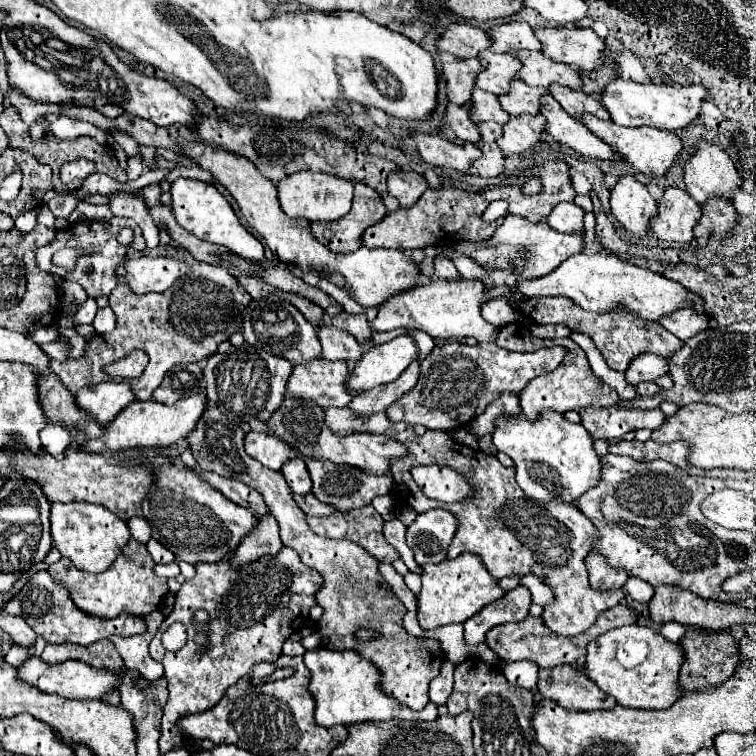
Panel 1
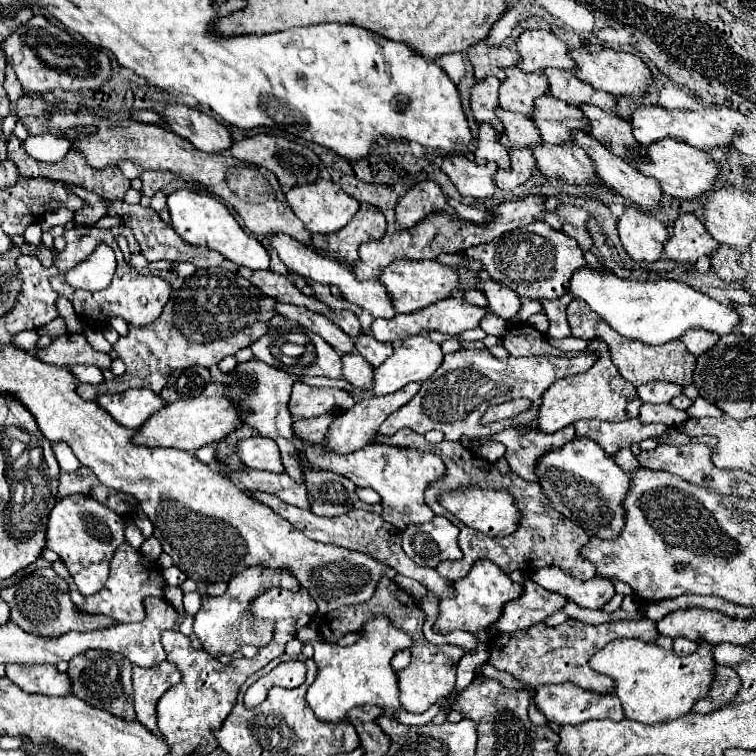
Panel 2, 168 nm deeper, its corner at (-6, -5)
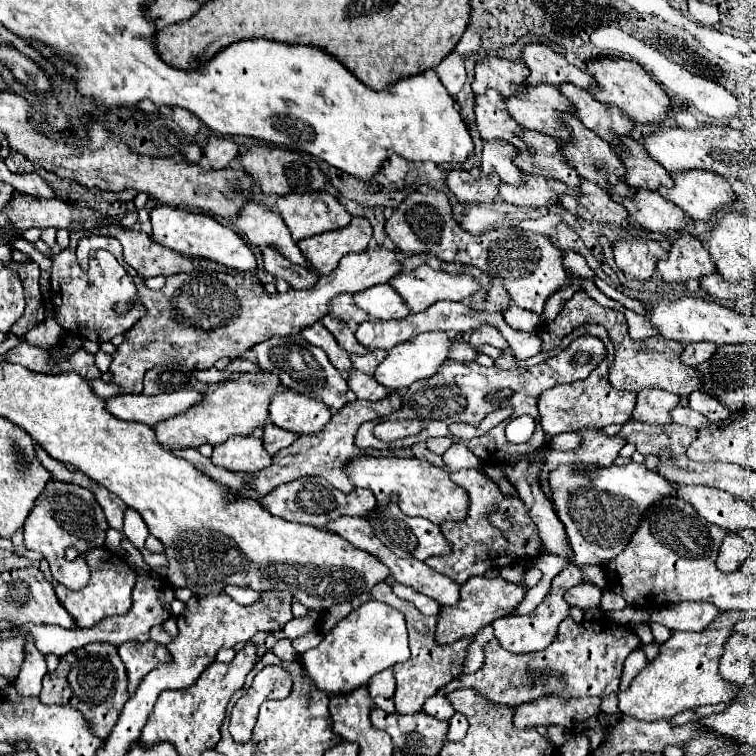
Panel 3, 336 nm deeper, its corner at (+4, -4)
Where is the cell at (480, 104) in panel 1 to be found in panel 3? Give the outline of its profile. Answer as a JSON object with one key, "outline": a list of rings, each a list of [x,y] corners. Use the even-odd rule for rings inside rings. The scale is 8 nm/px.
{"outline":[[[524,129],[518,133],[522,141],[526,141],[526,149],[518,149],[514,157],[514,165],[520,167],[522,171],[528,173],[538,173],[538,175],[550,175],[554,179],[564,181],[570,187],[578,187],[578,173],[560,157],[558,153],[558,141],[550,135],[538,133],[534,129]]]}

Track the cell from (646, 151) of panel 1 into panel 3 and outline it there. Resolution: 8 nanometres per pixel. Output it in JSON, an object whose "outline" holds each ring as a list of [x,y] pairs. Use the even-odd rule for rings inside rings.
{"outline":[[[688,169],[670,175],[674,187],[660,187],[658,193],[678,205],[690,219],[706,221],[722,207],[726,207],[734,197],[730,183],[718,173]]]}

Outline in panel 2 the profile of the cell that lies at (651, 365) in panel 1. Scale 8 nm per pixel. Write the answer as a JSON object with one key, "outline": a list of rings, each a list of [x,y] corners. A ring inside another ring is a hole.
{"outline":[[[648,382],[638,386],[638,396],[644,404],[670,404],[670,400],[680,394],[682,386],[672,382]]]}

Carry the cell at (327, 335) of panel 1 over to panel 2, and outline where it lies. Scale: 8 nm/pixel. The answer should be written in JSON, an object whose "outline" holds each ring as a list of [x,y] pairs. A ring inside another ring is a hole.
{"outline":[[[358,352],[342,356],[342,372],[344,372],[344,378],[352,386],[356,386],[360,390],[366,390],[366,392],[372,390],[374,368]]]}

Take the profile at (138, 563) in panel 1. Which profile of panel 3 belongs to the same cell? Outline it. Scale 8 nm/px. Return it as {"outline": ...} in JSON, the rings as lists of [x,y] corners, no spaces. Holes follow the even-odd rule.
{"outline":[[[92,549],[88,553],[86,561],[90,565],[92,577],[90,577],[90,583],[80,591],[70,591],[64,585],[60,585],[58,581],[54,581],[52,575],[50,575],[48,561],[46,559],[40,561],[40,571],[54,585],[54,591],[56,591],[62,607],[76,619],[78,627],[92,627],[106,617],[128,613],[130,605],[132,605],[132,589],[134,589],[134,583],[136,583],[136,573],[130,569],[130,565],[120,555],[116,555],[108,549]]]}

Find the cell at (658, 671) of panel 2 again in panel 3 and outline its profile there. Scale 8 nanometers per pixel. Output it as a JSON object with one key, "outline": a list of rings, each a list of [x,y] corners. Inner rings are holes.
{"outline":[[[725,611],[702,633],[672,631],[672,637],[660,647],[658,657],[648,661],[626,691],[618,693],[620,711],[640,721],[656,721],[664,717],[670,719],[680,711],[700,705],[730,703],[736,697],[736,687],[720,677],[718,661],[722,657],[722,645],[728,641],[734,623],[746,617],[750,617],[746,611]]]}

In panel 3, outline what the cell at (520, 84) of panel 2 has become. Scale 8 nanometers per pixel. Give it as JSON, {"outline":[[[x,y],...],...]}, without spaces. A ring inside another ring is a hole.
{"outline":[[[520,85],[520,91],[504,97],[504,101],[506,111],[518,125],[558,139],[568,137],[568,129],[558,123],[558,113],[570,111],[572,105],[554,85]]]}

